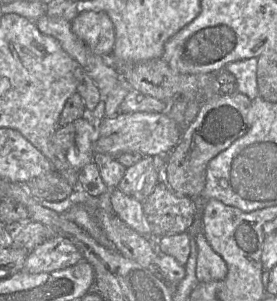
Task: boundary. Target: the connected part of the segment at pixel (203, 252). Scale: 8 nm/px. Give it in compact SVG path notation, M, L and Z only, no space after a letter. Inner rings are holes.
M201 220L201 228L194 234L197 245L196 278L198 282L211 282L223 280L228 272L225 261L213 251L207 242Z

